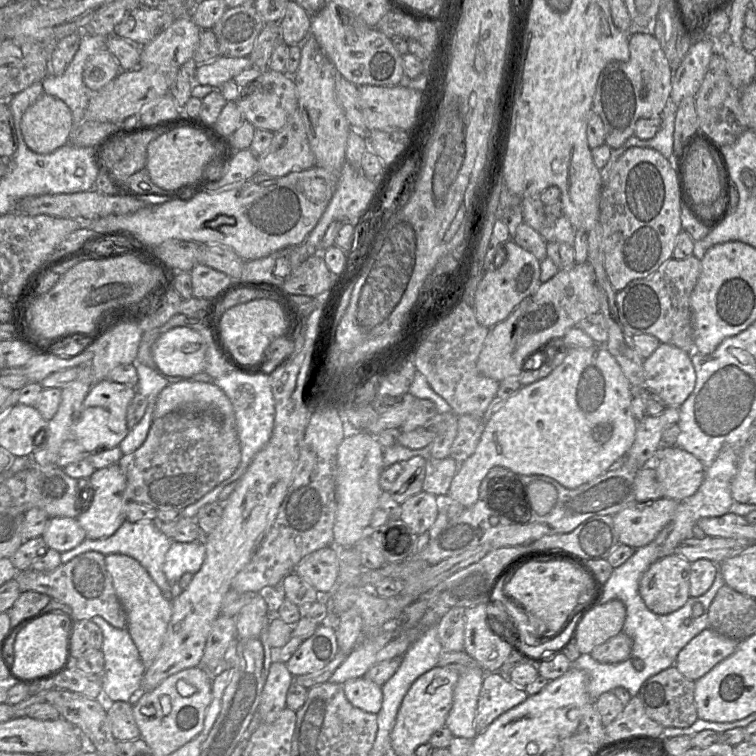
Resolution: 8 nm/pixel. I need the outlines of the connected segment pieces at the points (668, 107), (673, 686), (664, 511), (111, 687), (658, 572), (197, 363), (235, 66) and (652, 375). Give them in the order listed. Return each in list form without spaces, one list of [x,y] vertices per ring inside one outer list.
[[[669,98],[659,116],[661,118],[661,128],[652,139],[641,140],[633,135],[628,138],[622,146],[617,149],[612,149],[608,162],[602,169],[600,169],[602,188],[604,183],[607,181],[611,169],[616,161],[631,147],[651,148],[661,153],[665,158],[672,160],[673,134],[677,108],[678,105],[673,103]]]
[[[673,665],[648,678],[637,696],[643,703],[647,715],[664,728],[688,728],[698,719],[694,690],[695,681],[686,679]]]
[[[666,497],[628,505],[613,515],[619,544],[634,549],[652,542],[670,522],[678,502]]]
[[[94,616],[91,620],[102,630],[105,666],[102,674],[103,700],[105,702],[132,702],[142,692],[142,681],[146,668],[141,660],[139,651],[132,640],[127,628],[119,629],[112,626],[101,616]]]
[[[671,554],[654,562],[639,580],[639,594],[655,614],[667,615],[685,605],[690,598],[690,565],[686,559]]]
[[[184,326],[162,333],[152,345],[158,368],[170,376],[192,376],[205,371],[206,350],[204,338]]]
[[[219,56],[215,60],[193,67],[193,81],[201,85],[218,88],[252,66],[249,57]]]
[[[669,344],[659,347],[643,363],[644,385],[655,392],[666,407],[679,408],[695,387],[691,354]]]

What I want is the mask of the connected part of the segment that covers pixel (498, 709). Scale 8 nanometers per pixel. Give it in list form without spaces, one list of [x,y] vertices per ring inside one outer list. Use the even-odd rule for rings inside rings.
[[[500,672],[486,673],[481,686],[474,718],[477,734],[495,719],[527,699],[524,688],[513,684]]]

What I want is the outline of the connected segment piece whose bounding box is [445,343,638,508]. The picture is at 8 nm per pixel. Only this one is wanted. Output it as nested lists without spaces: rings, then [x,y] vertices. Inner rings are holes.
[[[595,344],[588,348],[569,348],[563,362],[555,367],[545,378],[534,383],[522,386],[516,393],[509,397],[503,405],[496,410],[485,423],[479,443],[474,453],[459,465],[454,475],[446,500],[457,501],[464,508],[472,506],[478,499],[481,482],[493,467],[500,466],[508,469],[515,475],[544,475],[548,476],[567,489],[576,489],[579,486],[604,474],[621,462],[631,448],[637,430],[637,420],[631,411],[631,384],[623,374],[615,358],[609,353],[605,344]]]

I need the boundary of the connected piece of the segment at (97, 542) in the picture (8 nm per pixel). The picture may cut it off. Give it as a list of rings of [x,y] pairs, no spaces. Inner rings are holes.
[[[125,520],[110,537],[100,539],[86,538],[74,549],[61,553],[60,560],[61,564],[66,564],[74,557],[88,551],[97,551],[102,553],[104,556],[109,554],[124,554],[130,556],[139,561],[139,563],[147,570],[152,580],[160,588],[163,595],[172,600],[172,584],[167,580],[163,571],[165,556],[172,542],[173,540],[163,534],[152,521],[129,522]]]

